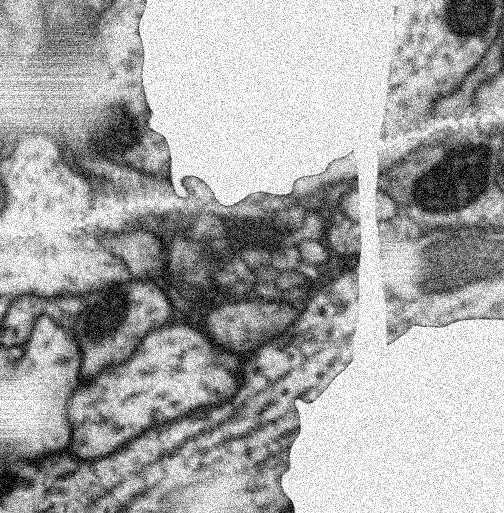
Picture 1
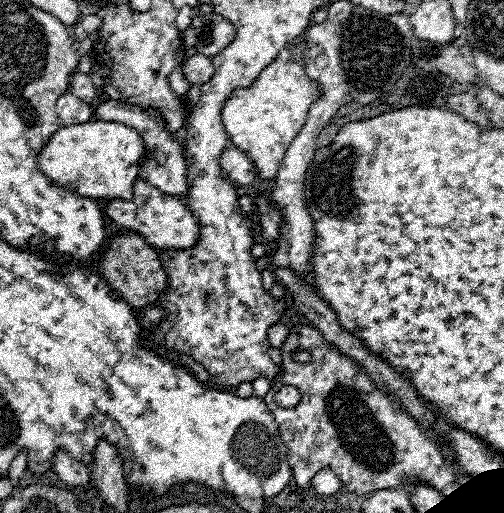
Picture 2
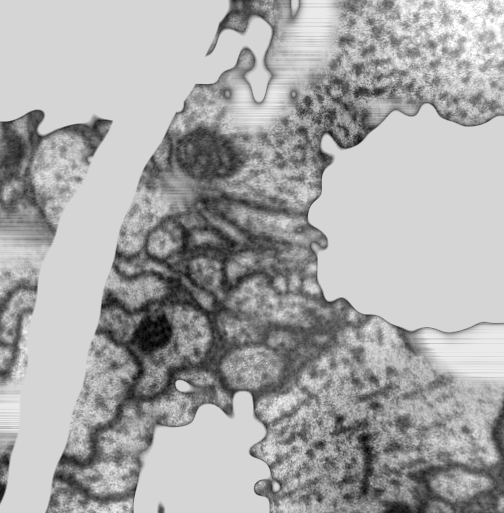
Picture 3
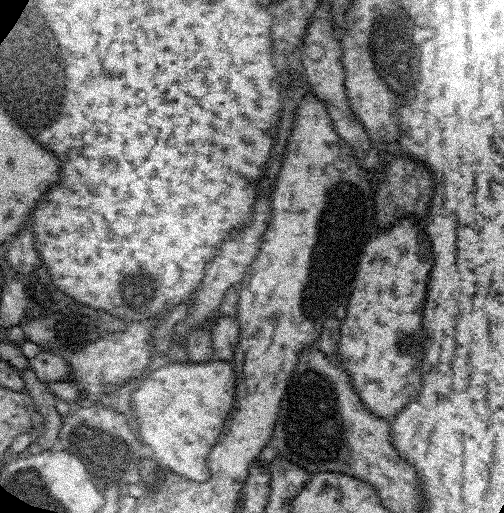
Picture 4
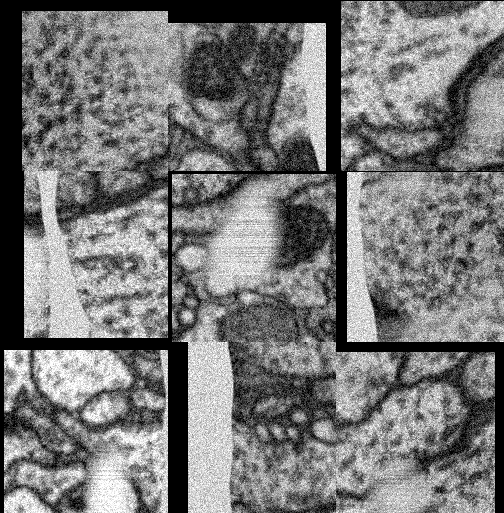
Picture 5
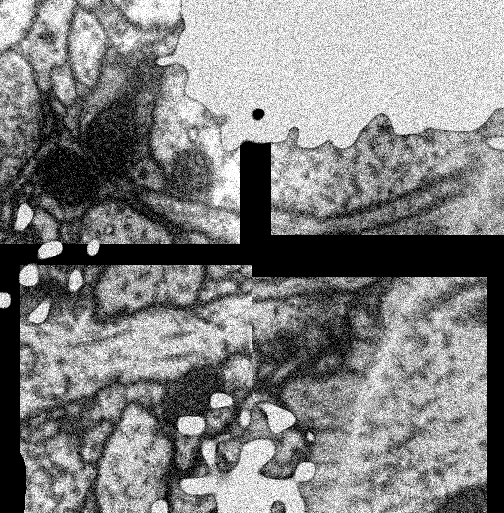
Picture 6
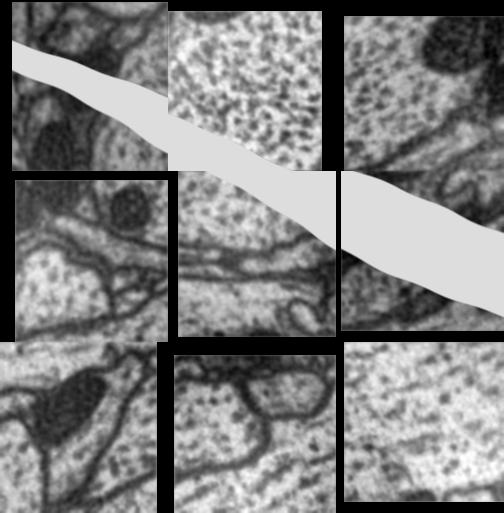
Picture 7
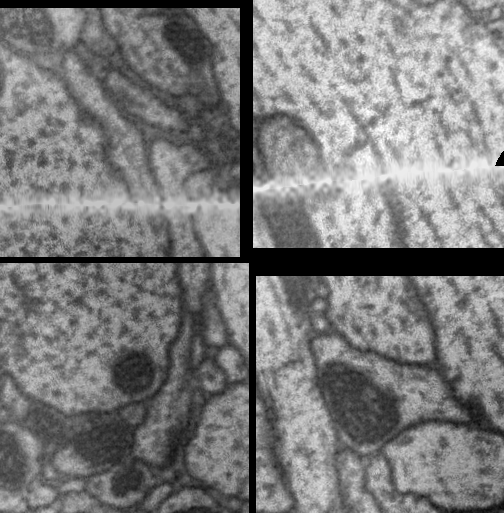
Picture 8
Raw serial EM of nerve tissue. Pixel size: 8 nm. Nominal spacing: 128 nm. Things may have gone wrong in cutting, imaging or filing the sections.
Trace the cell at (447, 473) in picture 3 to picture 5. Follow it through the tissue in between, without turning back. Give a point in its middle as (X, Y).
(399, 145)

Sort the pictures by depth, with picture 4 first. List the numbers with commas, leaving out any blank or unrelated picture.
4, 8, 7, 6, 1, 3, 5, 2

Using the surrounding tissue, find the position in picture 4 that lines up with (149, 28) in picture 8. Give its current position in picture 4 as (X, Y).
(375, 23)

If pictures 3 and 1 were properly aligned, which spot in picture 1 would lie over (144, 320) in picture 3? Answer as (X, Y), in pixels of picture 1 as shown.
(98, 290)

